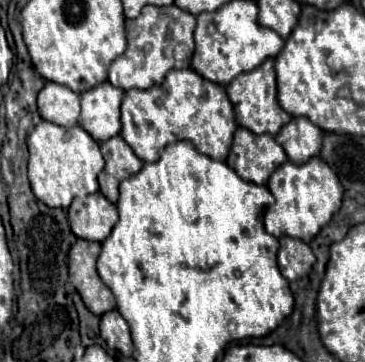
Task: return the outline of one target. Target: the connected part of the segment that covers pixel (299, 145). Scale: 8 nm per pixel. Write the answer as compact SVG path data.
M294 117L276 135L276 141L284 147L292 163L306 163L308 159L320 155L322 137L324 133L320 127L310 123L306 117Z

